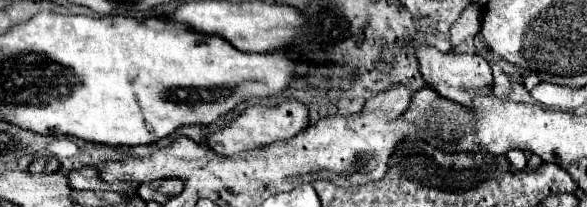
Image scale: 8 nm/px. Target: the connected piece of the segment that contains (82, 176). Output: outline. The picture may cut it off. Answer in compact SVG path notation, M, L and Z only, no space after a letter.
M84 166L80 170L68 172L70 186L76 190L114 190L114 182L104 182L98 178L100 170L96 166Z

